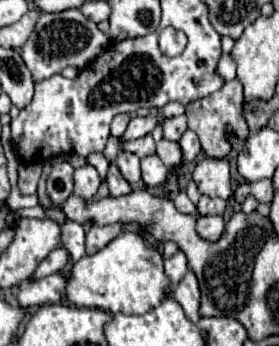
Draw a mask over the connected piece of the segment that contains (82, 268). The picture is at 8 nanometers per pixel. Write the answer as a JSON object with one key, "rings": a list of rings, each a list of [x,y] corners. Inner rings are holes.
{"rings":[[[124,230],[100,252],[92,256],[86,254],[74,262],[66,284],[66,296],[72,304],[100,308],[112,314],[146,314],[168,294],[170,286],[164,276],[162,256],[138,232],[132,230]]]}

